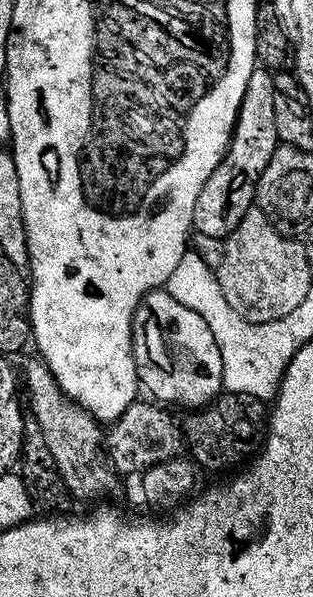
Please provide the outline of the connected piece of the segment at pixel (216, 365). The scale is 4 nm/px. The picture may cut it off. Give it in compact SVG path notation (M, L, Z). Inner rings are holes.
M168 291L148 294L148 305L145 357L149 360L149 370L146 373L144 370L144 384L145 381L149 384L149 389L158 397L154 397L158 402L168 403L170 406L208 406L222 392L226 371L225 360L221 358L221 348L213 336L213 329L194 309L175 299Z

